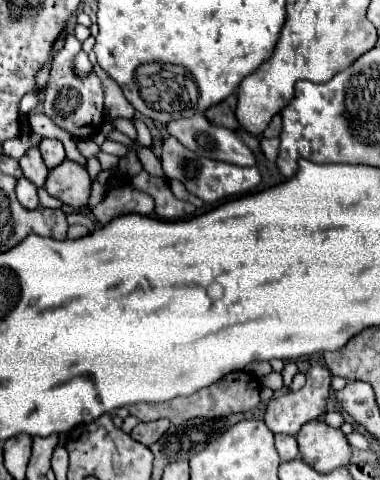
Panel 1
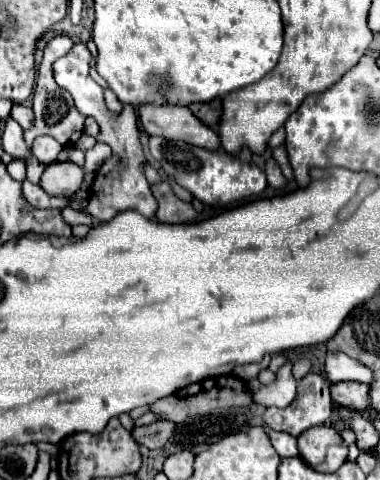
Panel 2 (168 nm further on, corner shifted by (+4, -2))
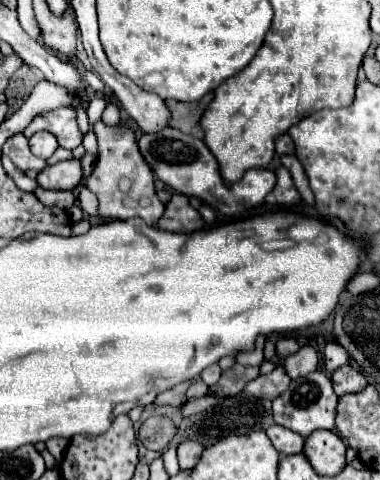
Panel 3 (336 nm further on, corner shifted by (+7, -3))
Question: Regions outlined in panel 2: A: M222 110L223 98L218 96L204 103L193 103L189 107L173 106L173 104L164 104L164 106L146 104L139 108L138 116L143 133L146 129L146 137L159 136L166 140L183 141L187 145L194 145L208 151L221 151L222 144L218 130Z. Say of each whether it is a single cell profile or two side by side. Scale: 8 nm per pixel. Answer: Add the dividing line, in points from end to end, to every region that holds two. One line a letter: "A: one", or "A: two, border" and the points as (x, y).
A: two, border (188, 108), (203, 122), (217, 131)

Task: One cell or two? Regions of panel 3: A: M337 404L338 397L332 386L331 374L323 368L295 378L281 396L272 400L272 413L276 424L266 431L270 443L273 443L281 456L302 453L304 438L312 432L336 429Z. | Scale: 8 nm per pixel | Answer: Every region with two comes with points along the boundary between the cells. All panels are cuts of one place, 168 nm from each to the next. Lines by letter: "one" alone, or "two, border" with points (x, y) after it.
A: two, border (276, 424), (278, 423), (281, 426), (296, 431), (303, 439)

